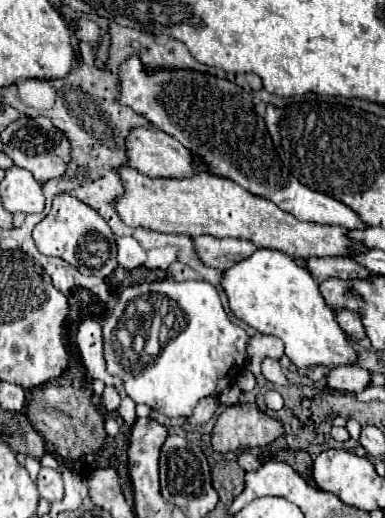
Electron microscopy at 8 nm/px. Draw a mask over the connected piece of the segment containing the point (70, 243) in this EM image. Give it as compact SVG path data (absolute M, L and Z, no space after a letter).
M70 194L54 198L50 214L34 228L34 242L46 256L58 256L86 276L108 278L116 268L116 240L104 218Z

